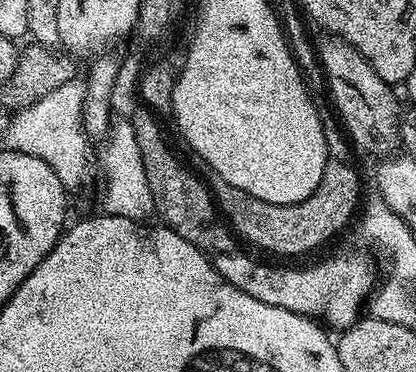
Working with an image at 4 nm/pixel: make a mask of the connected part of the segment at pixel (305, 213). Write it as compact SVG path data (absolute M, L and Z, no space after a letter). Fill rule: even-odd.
M337 158L330 159L329 165L323 170L323 178L315 194L298 204L263 202L263 198L255 198L247 194L247 190L239 190L239 186L223 182L223 178L214 172L208 173L207 187L213 193L220 215L240 239L242 236L247 243L265 252L274 252L277 256L301 256L304 252L313 252L332 236L339 235L348 226L353 211L356 208L358 211L363 196L356 170Z

